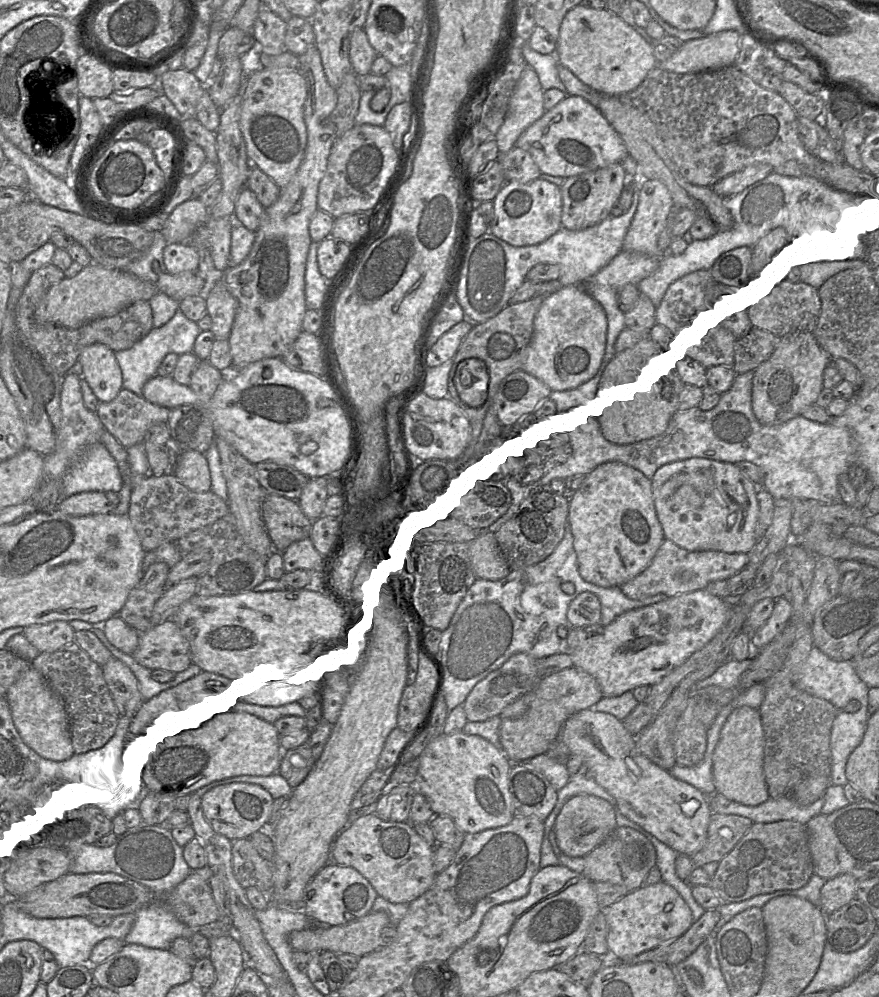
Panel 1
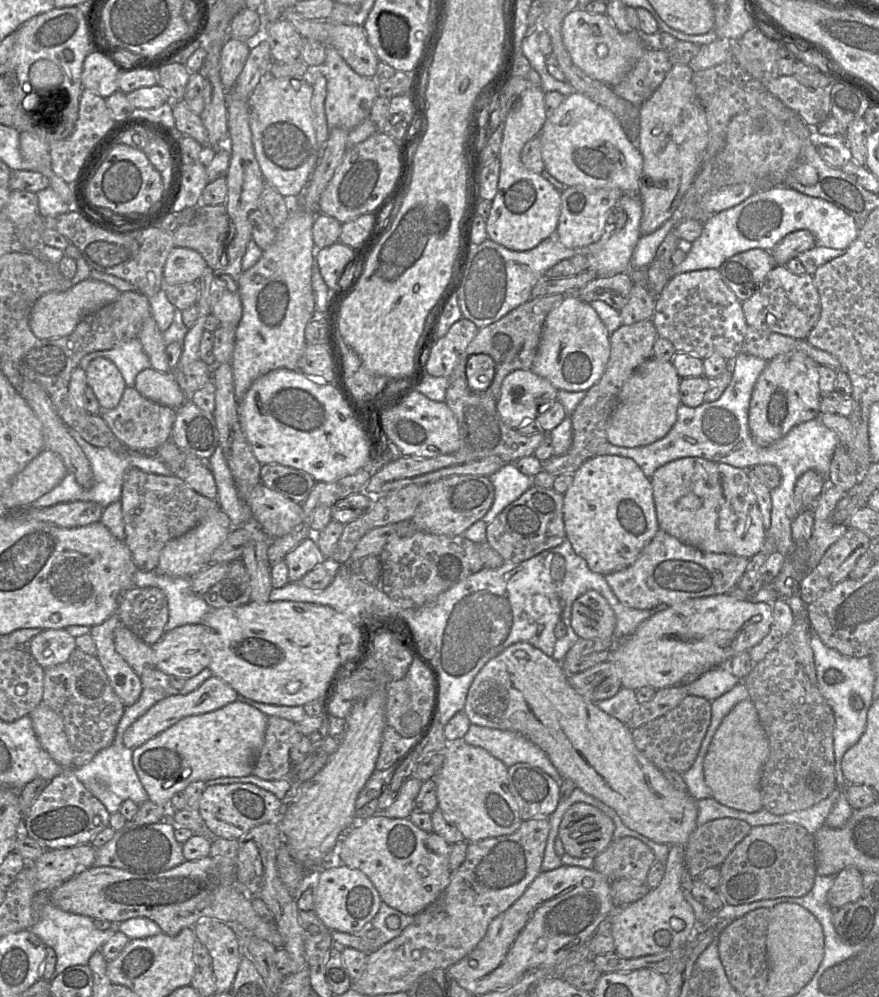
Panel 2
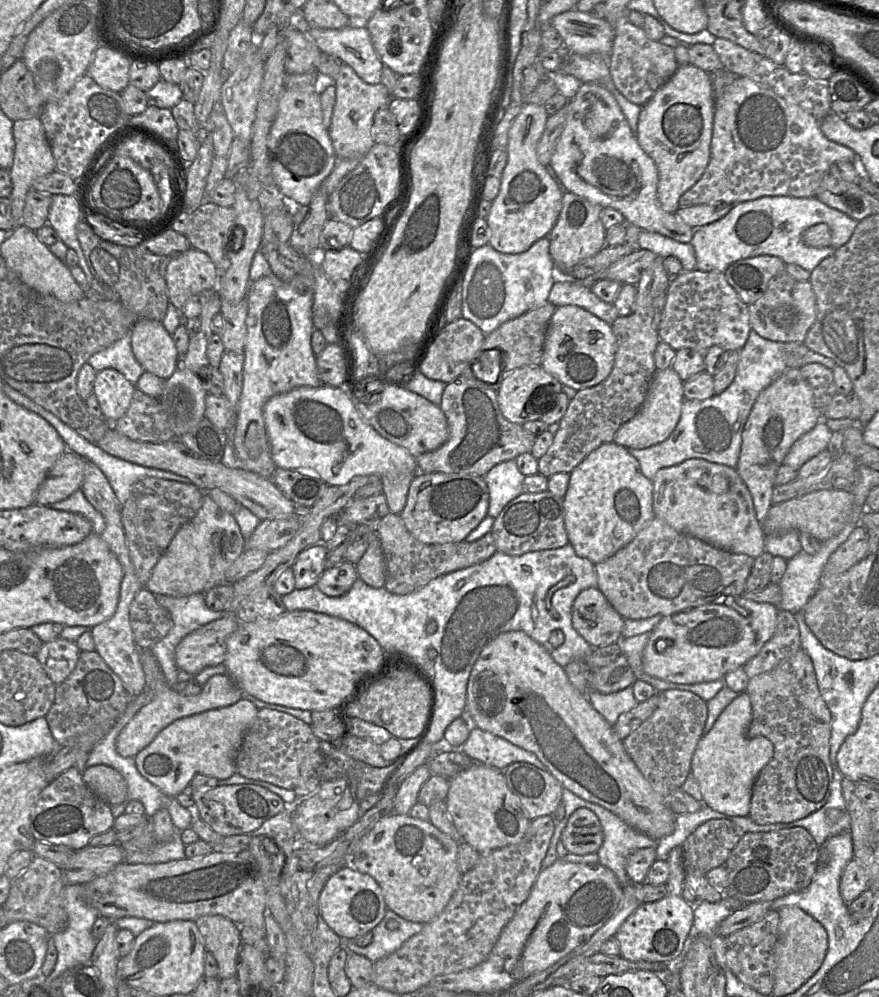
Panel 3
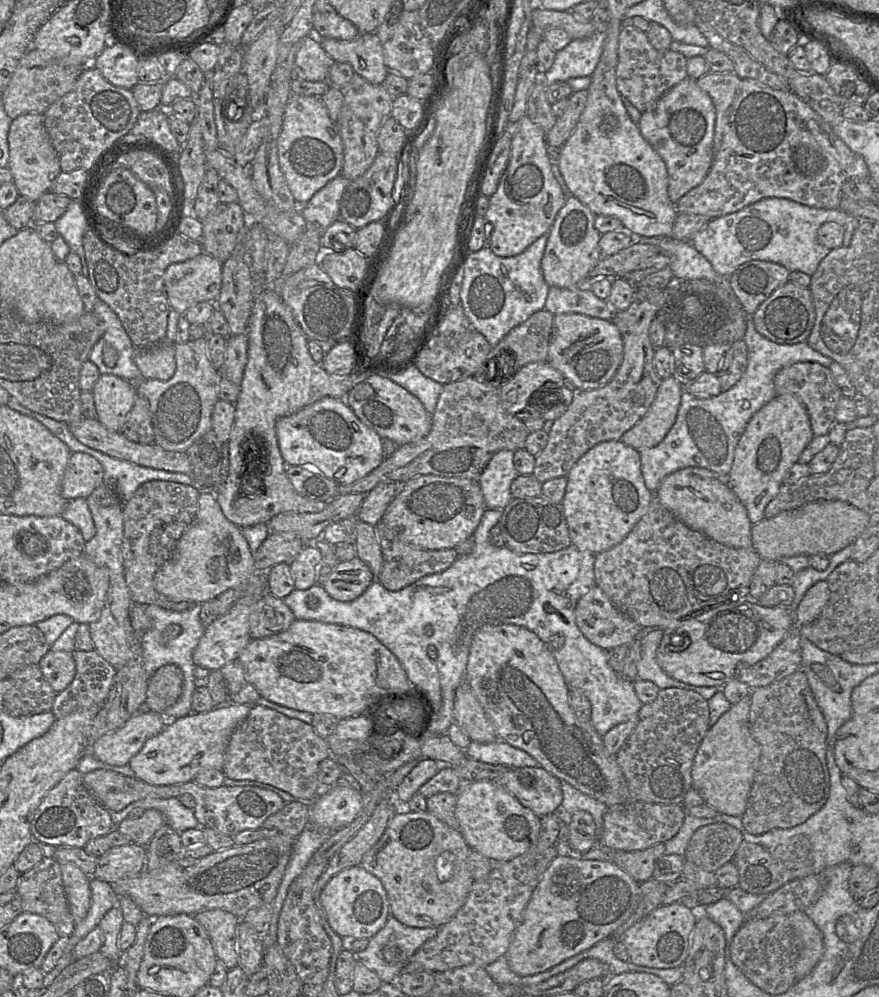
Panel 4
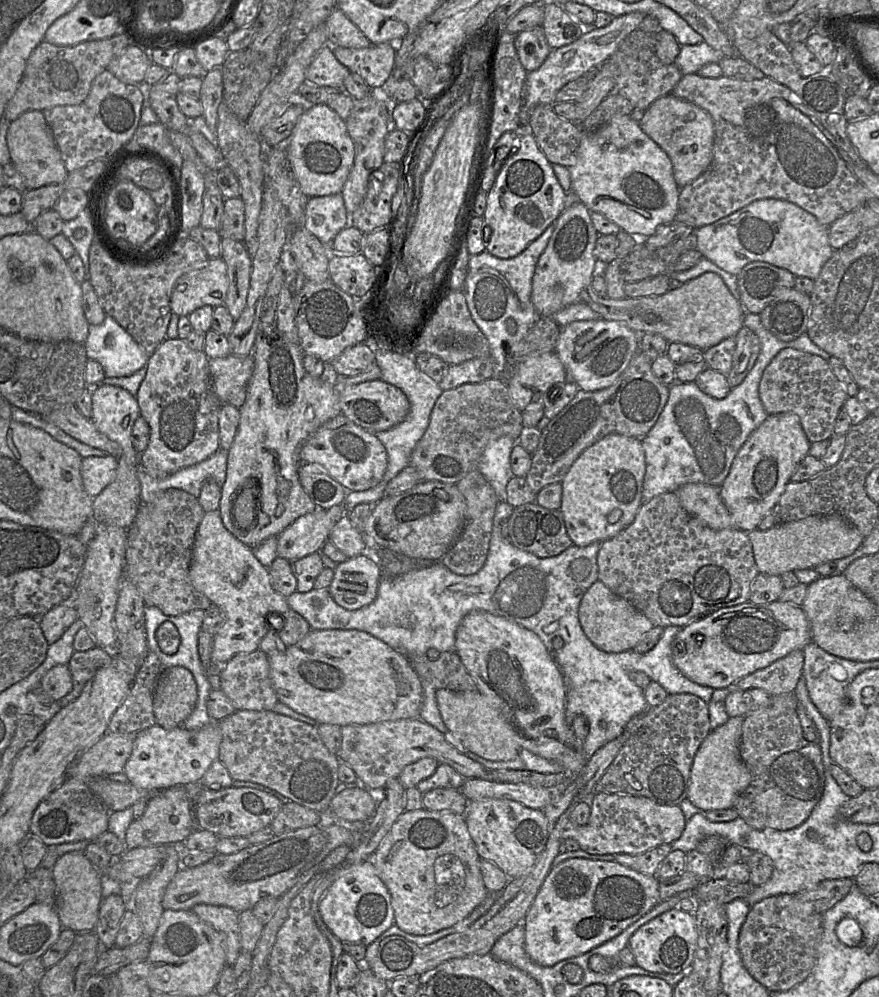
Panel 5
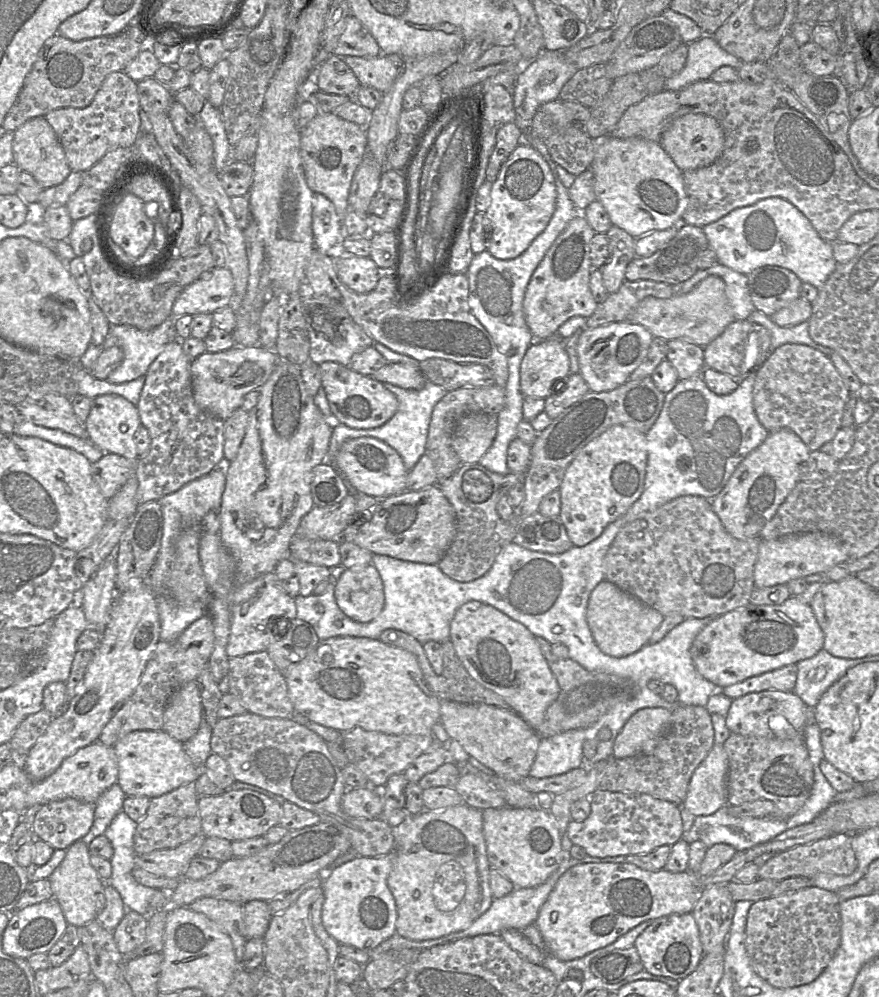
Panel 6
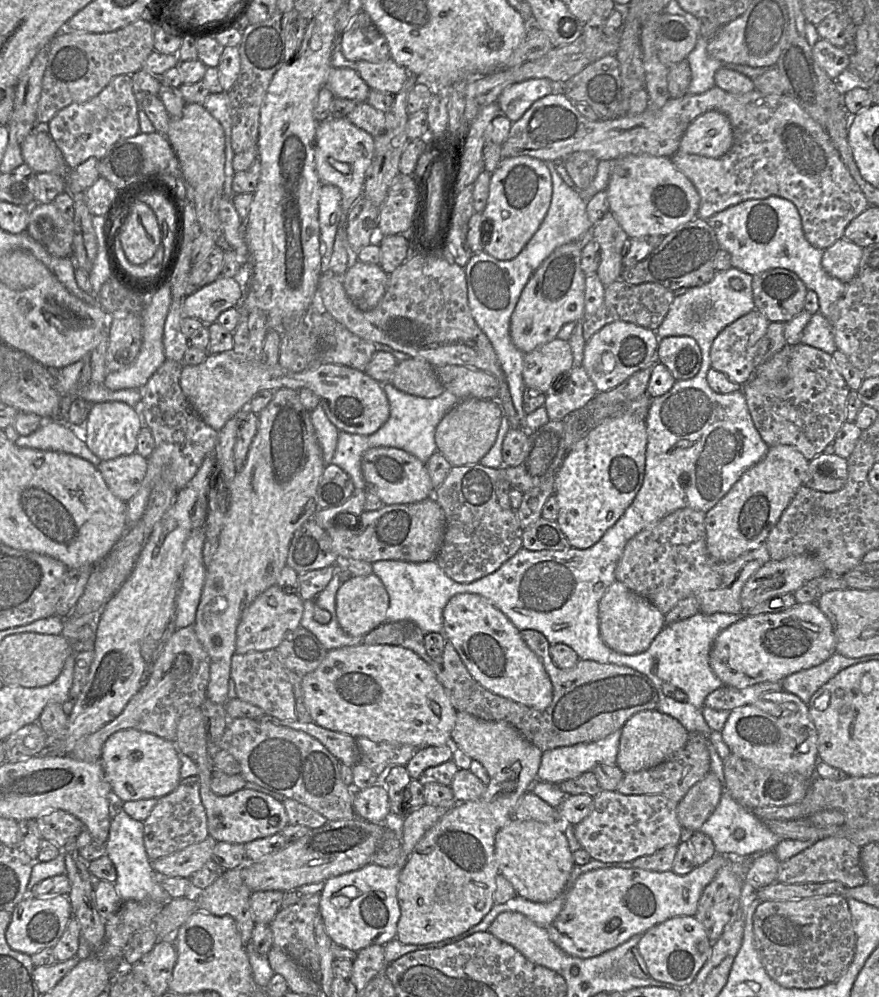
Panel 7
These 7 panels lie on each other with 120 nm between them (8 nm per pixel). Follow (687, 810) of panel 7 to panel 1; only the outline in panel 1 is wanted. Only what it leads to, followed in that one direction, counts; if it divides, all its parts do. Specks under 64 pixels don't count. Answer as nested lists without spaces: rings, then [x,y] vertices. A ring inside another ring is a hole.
[[[735,708],[725,721],[712,757],[712,776],[716,789],[729,799],[746,806],[757,806],[768,800],[764,775],[765,736],[758,709]]]

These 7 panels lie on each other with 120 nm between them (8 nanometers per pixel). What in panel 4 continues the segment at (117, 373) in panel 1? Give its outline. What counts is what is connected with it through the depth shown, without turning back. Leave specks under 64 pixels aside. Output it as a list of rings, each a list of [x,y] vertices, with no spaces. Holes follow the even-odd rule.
[[[101,374],[92,390],[97,420],[108,430],[121,432],[137,397],[137,388],[113,374]]]

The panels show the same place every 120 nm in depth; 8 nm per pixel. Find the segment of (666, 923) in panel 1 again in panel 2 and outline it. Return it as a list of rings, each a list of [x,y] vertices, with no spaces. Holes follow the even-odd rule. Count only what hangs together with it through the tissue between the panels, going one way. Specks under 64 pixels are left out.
[[[670,845],[665,864],[665,874],[661,883],[641,899],[619,907],[610,916],[611,933],[614,939],[615,953],[623,958],[638,958],[660,954],[684,947],[692,935],[697,932],[697,920],[691,905],[683,895],[682,877],[685,871],[685,847]],[[677,917],[684,921],[681,931],[675,931],[670,920]]]

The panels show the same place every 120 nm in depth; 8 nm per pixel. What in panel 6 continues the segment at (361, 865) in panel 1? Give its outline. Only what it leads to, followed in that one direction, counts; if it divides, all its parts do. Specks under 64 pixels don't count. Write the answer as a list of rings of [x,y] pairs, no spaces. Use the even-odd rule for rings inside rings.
[[[465,803],[439,811],[424,810],[417,815],[408,815],[402,823],[392,828],[392,834],[394,836],[395,859],[387,878],[387,884],[396,902],[396,934],[413,941],[437,939],[450,933],[459,932],[468,928],[479,916],[489,909],[494,897],[490,889],[489,876],[491,866],[487,858],[481,810],[470,807]]]

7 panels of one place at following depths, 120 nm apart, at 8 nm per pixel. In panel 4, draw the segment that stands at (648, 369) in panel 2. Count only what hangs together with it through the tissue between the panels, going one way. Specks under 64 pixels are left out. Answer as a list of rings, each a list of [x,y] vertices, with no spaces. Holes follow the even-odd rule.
[[[673,375],[662,379],[648,412],[622,435],[621,441],[636,450],[658,445],[676,420],[683,390]]]

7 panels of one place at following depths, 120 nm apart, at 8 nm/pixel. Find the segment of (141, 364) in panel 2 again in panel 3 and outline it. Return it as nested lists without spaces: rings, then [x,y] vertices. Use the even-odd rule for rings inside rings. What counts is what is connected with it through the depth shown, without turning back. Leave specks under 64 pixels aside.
[[[129,331],[122,339],[110,347],[92,355],[87,363],[96,372],[112,368],[120,372],[130,383],[136,386],[137,381],[145,372],[132,351],[132,333]]]

